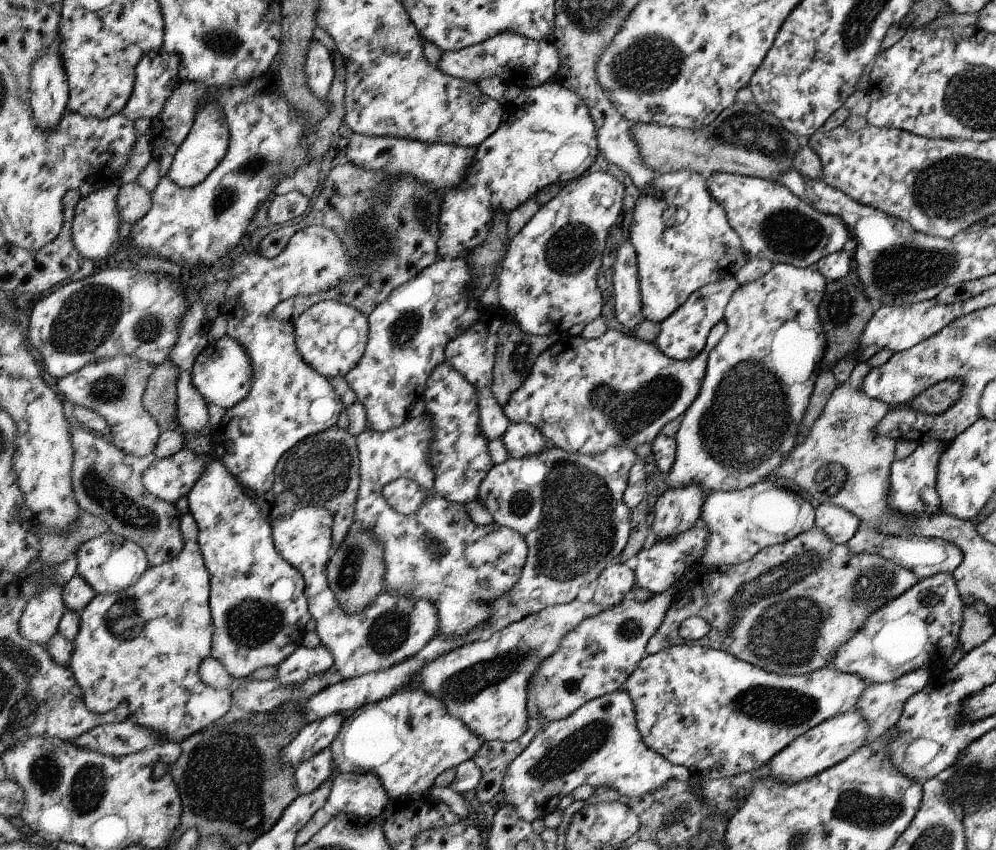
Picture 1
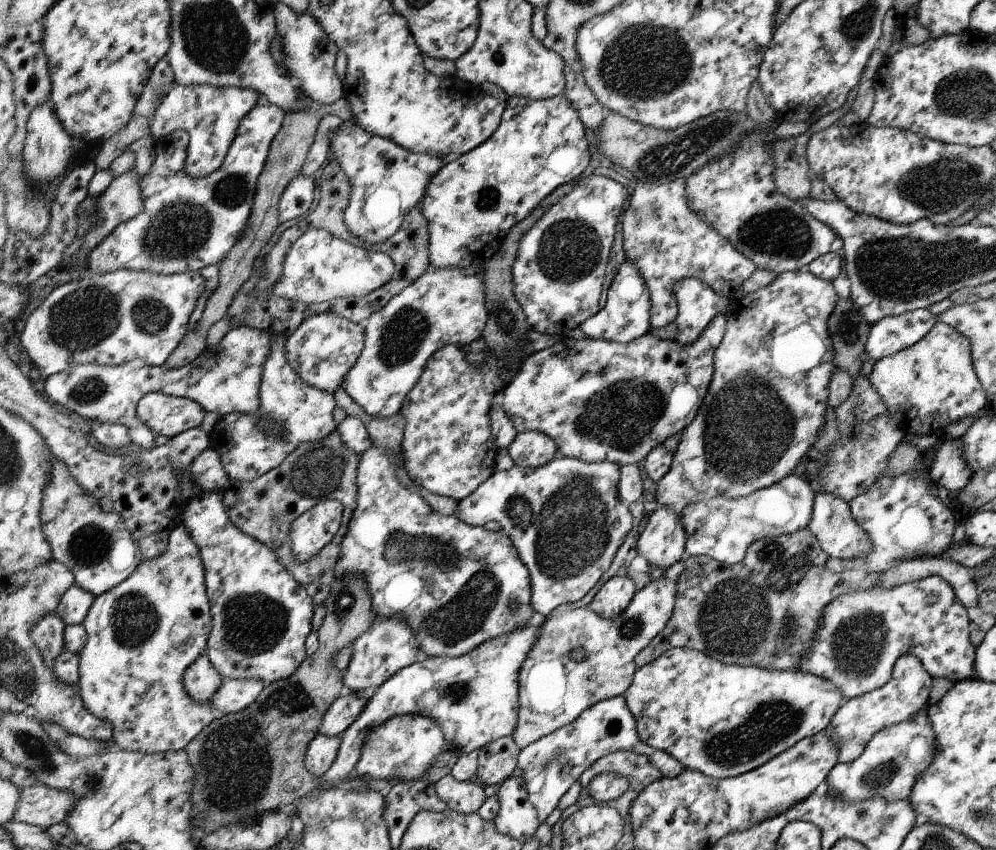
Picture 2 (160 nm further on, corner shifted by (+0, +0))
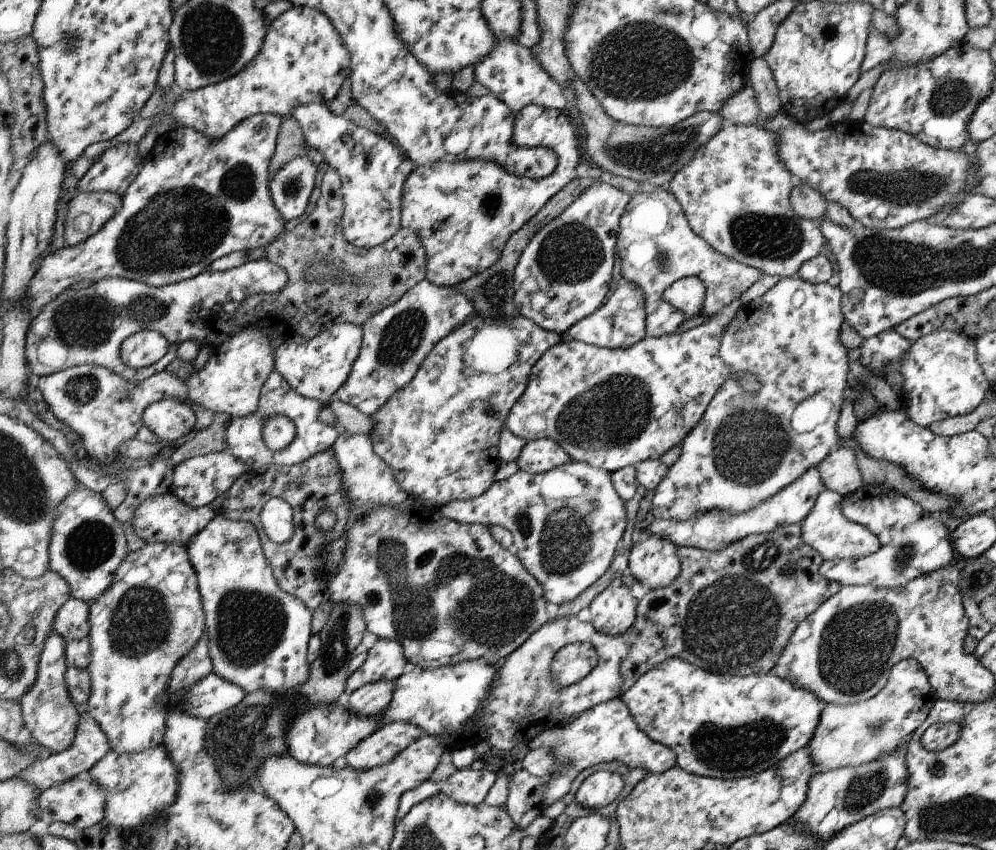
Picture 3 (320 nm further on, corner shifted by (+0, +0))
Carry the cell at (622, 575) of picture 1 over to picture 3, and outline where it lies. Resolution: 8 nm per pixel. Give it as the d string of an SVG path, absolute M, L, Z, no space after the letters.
M626 584L606 588L588 607L592 626L610 636L624 634L632 628L634 618L637 618L636 608L640 608Z

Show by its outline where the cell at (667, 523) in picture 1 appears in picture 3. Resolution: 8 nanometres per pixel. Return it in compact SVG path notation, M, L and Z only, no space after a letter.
M649 534L649 536L636 543L629 555L629 570L628 573L632 574L640 583L642 590L656 590L672 584L674 578L681 574L681 559L680 548L656 534Z

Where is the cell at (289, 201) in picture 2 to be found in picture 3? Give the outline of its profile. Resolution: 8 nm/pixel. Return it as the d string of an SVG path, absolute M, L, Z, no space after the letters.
M307 155L295 156L269 181L269 189L276 208L285 222L304 214L312 188L316 186L316 166Z

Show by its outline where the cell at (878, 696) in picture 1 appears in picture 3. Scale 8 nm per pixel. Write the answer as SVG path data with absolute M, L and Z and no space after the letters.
M913 658L902 660L894 666L888 684L876 696L857 704L833 705L828 703L821 714L817 732L814 733L813 740L808 744L810 760L818 766L818 772L828 773L842 767L862 766L862 764L868 764L868 762L880 758L882 754L894 752L898 746L905 745L916 728L928 718L928 713L937 699L933 686L930 686L929 675L925 673L921 663Z

